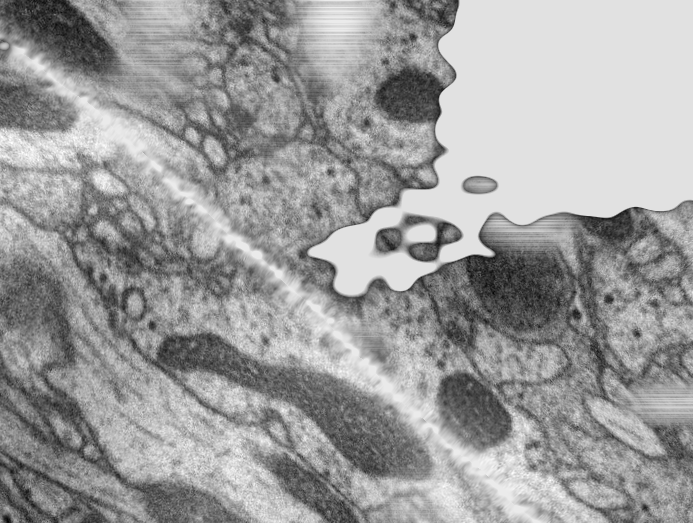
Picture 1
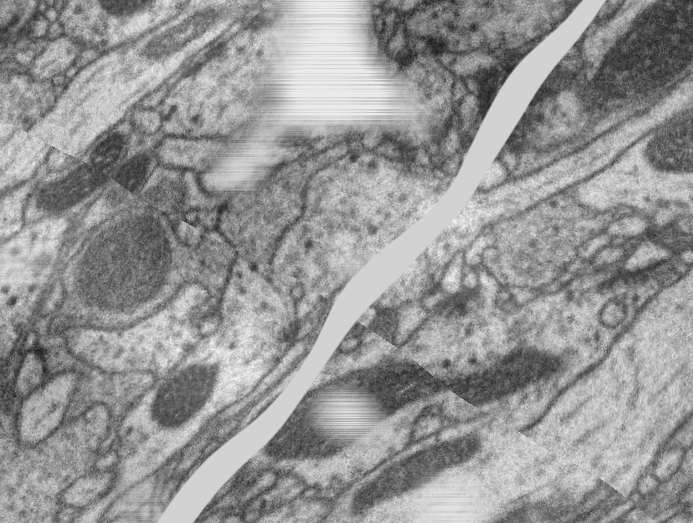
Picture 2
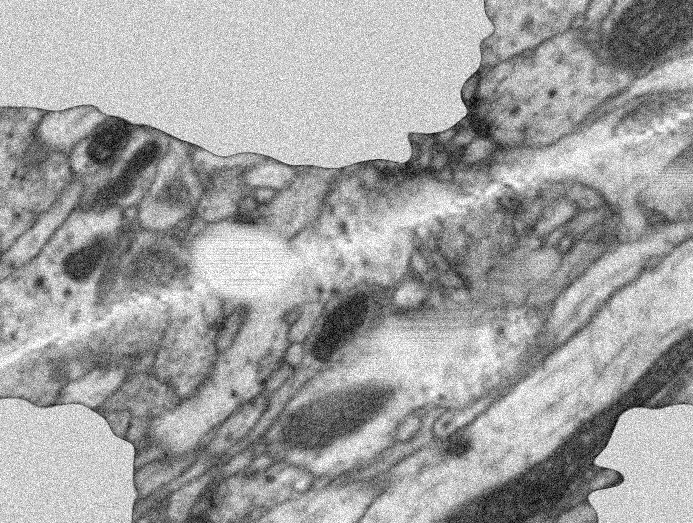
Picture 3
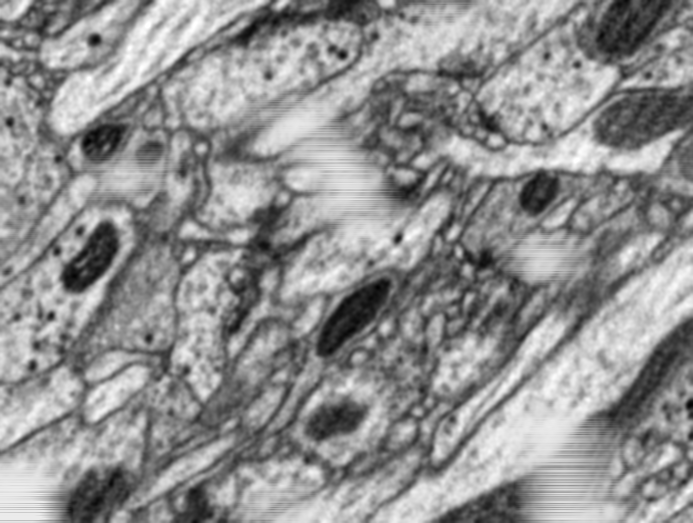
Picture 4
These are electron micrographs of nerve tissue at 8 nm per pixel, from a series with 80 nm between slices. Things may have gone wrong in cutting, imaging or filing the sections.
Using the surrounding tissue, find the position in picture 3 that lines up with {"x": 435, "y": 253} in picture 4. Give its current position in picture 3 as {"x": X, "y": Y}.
{"x": 414, "y": 259}

